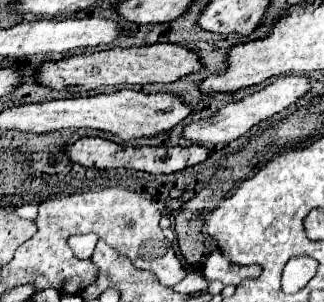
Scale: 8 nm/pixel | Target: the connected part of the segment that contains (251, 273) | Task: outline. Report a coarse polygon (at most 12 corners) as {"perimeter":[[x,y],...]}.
{"perimeter":[[218,250],[204,262],[208,282],[238,286],[258,278],[260,266],[238,266]]}

